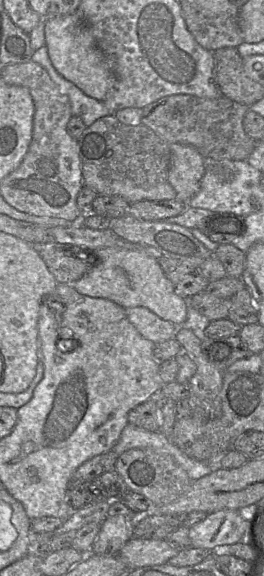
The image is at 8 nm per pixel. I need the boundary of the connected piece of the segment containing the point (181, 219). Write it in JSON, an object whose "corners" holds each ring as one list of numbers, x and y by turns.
{"corners":[[187,206,181,214,162,221,178,224,188,229,198,228,210,240,218,244,234,245,234,241,237,241,241,236,243,236,246,230,245,223,242,218,237,217,234,214,212,212,207,209,194,208,190,206]]}

